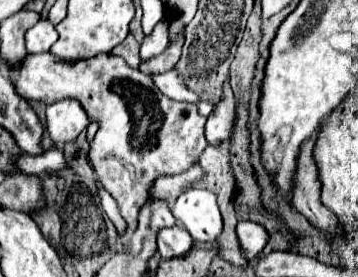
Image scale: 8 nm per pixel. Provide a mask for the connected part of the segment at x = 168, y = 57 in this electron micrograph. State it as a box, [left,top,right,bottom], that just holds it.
[139,34,183,74]

